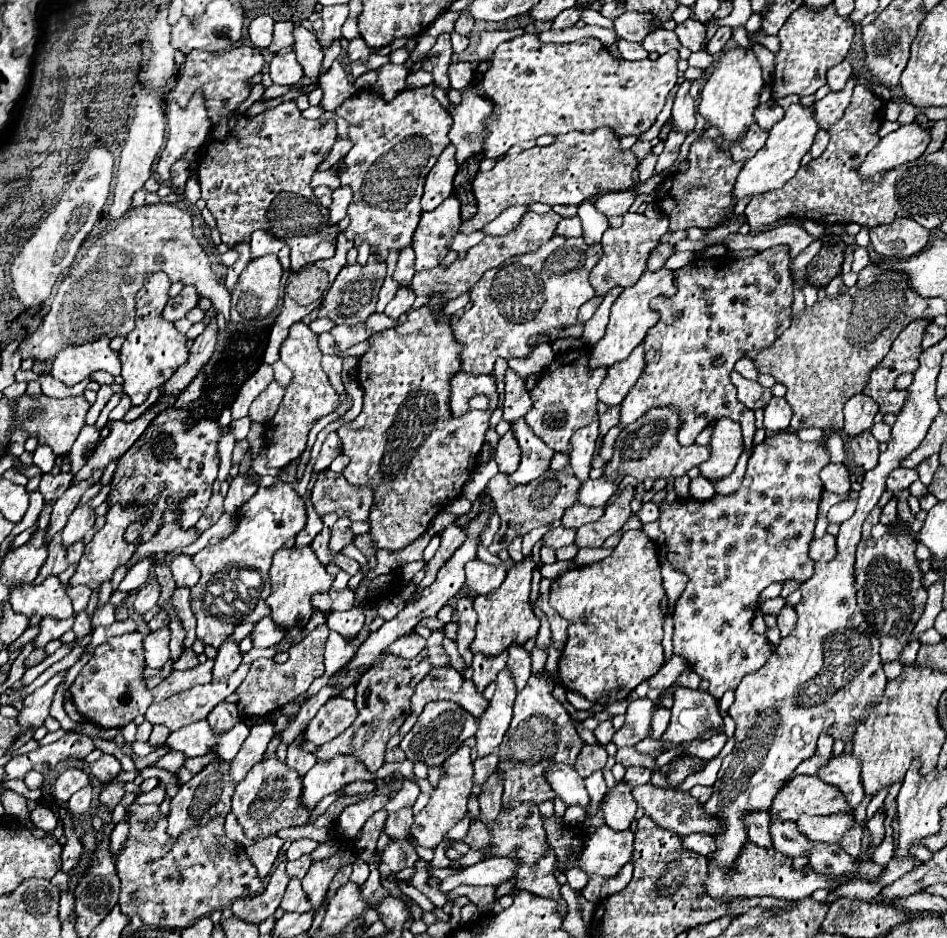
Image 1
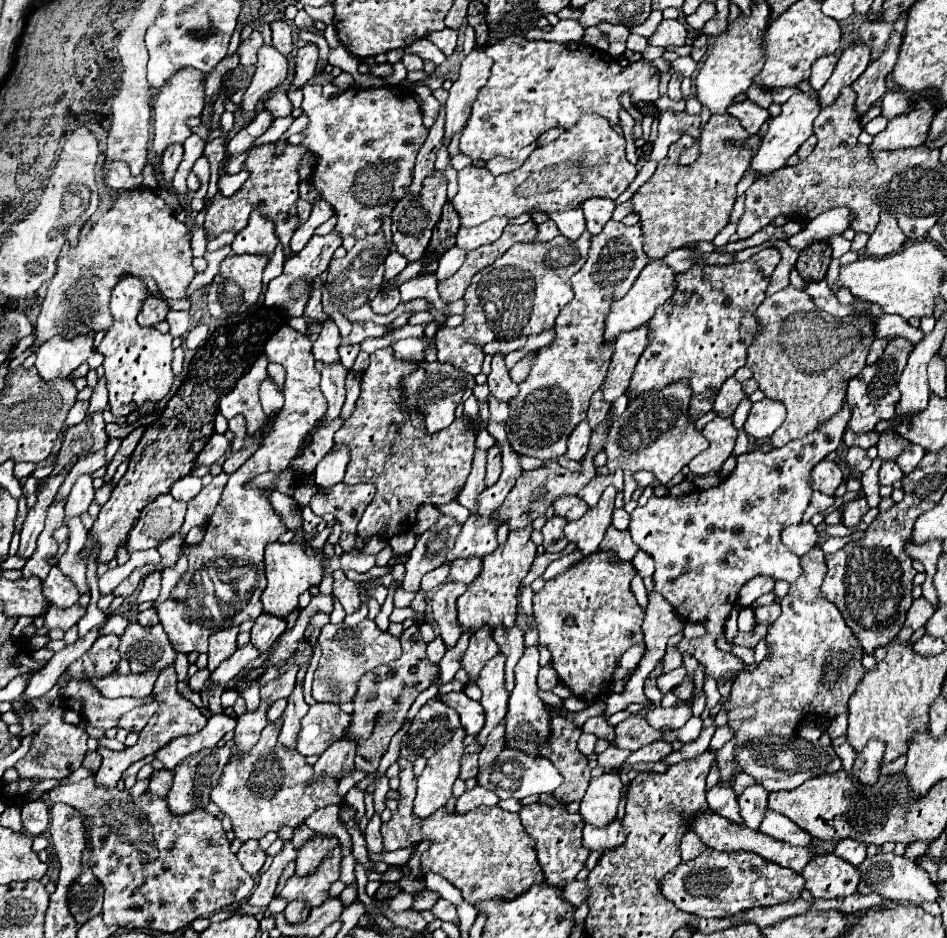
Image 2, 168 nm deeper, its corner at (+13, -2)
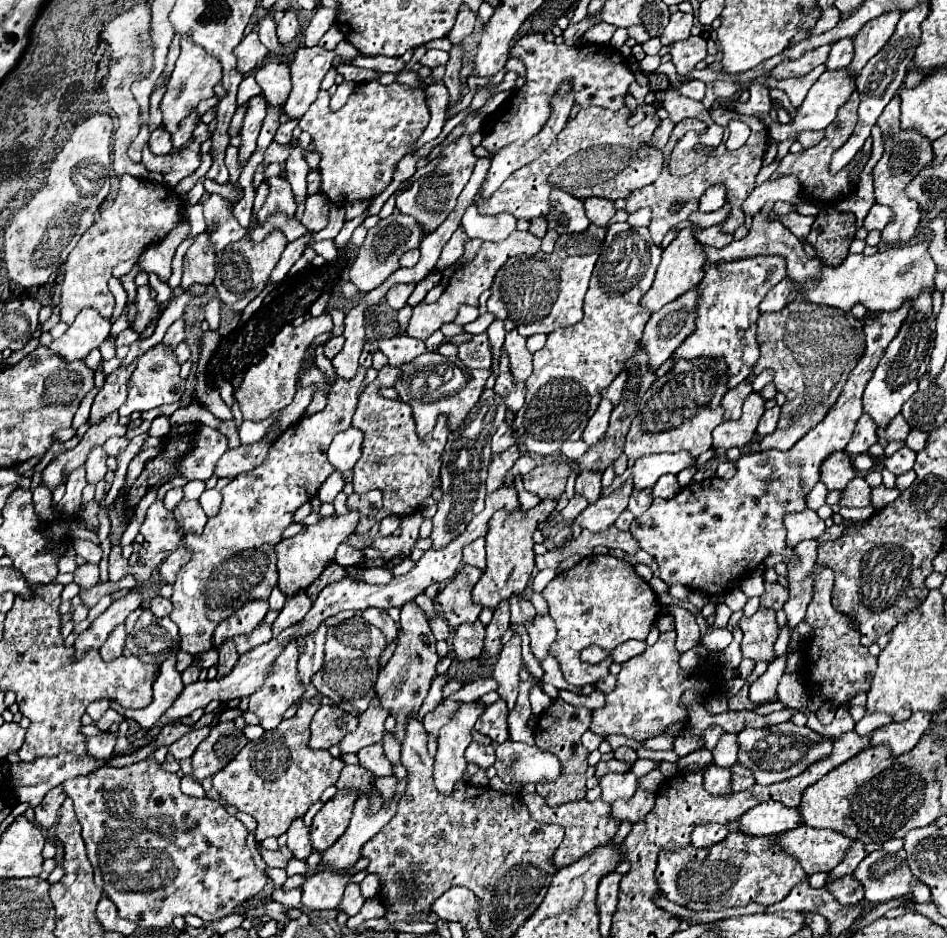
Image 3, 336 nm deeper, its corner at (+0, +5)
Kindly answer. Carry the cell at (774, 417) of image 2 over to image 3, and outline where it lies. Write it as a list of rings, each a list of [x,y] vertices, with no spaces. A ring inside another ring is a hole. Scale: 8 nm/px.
[[[780,405],[772,407],[772,409],[766,409],[760,423],[758,423],[758,433],[760,435],[768,435],[768,433],[774,433],[776,425],[778,425],[778,419],[780,419]]]

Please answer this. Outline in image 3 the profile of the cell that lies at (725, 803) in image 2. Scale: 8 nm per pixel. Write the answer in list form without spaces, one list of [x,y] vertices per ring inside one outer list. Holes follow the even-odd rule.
[[[710,765],[706,769],[704,785],[712,795],[730,795],[732,793],[732,773],[730,773],[730,769]]]

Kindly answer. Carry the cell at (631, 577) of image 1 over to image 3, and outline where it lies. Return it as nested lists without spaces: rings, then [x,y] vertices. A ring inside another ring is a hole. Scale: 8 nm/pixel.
[[[592,553],[584,557],[572,569],[556,575],[546,585],[542,595],[548,601],[550,617],[556,621],[558,629],[558,637],[550,647],[550,655],[558,659],[564,679],[576,687],[602,681],[610,673],[612,665],[610,655],[596,665],[584,663],[580,659],[582,649],[598,645],[612,653],[612,649],[622,641],[646,639],[656,621],[656,615],[662,609],[658,595],[642,577],[638,577],[634,567],[628,561],[616,559],[612,555]]]

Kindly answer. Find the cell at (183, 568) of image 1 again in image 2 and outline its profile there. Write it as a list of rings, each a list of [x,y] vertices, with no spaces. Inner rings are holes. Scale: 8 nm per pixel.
[[[175,532],[173,536],[169,536],[165,542],[159,544],[159,554],[161,554],[161,568],[169,568],[173,566],[179,556],[181,556],[181,546],[185,542],[185,536],[181,532]]]

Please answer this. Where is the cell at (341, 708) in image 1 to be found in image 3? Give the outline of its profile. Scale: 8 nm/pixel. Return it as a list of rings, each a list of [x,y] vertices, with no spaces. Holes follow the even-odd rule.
[[[322,705],[310,723],[310,747],[330,749],[358,727],[358,717],[338,705]]]

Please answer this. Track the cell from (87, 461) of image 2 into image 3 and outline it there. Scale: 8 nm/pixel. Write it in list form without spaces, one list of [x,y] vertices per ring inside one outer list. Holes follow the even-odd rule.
[[[110,437],[104,445],[102,445],[102,449],[110,455],[114,455],[114,457],[118,457],[124,449],[128,447],[128,439],[124,439],[124,437]]]

